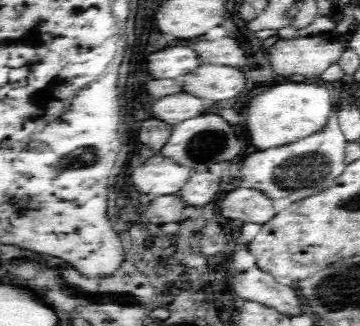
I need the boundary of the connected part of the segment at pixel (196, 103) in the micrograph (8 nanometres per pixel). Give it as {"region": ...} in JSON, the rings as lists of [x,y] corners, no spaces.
{"region":[[[185,92],[171,94],[165,98],[159,98],[153,104],[153,116],[157,116],[163,122],[169,122],[169,124],[179,124],[187,118],[201,116],[205,110],[203,104],[205,102],[201,98],[195,98],[195,96],[185,94]]]}

